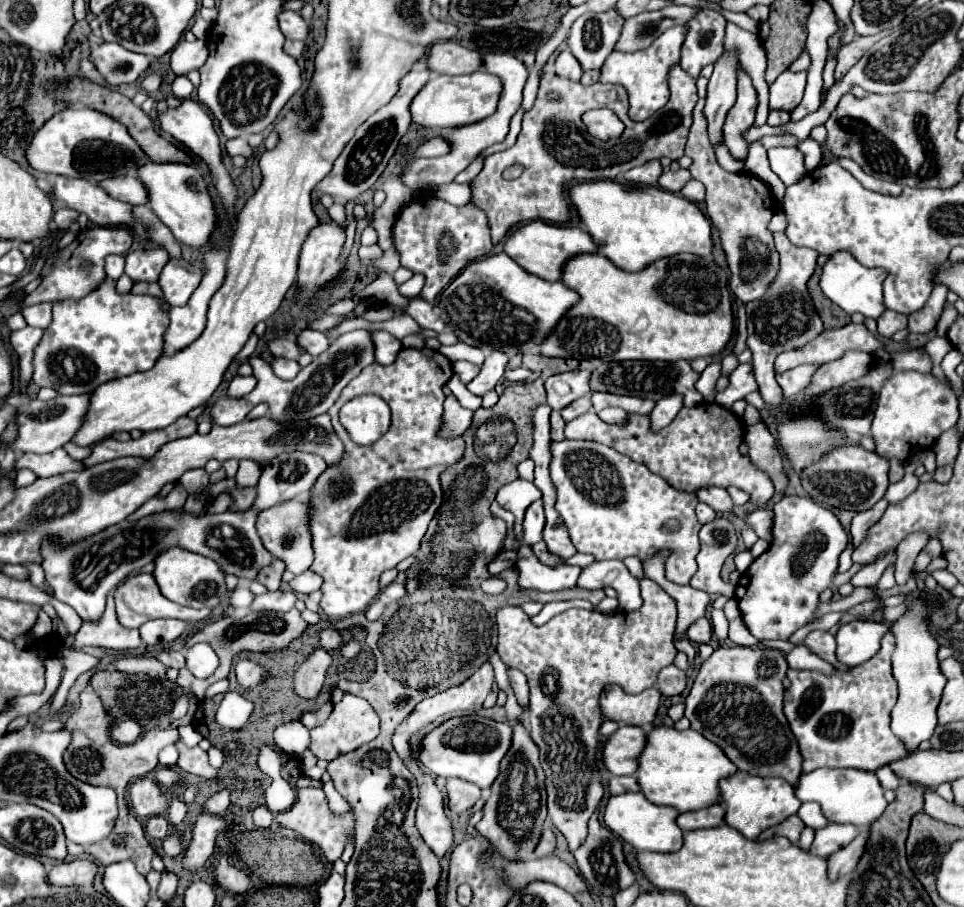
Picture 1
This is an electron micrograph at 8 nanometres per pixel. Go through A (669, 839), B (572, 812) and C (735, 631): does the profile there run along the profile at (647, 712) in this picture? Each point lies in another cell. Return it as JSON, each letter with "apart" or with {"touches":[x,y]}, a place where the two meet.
{"A":"apart","B":{"touches":[623,690]},"C":"apart"}

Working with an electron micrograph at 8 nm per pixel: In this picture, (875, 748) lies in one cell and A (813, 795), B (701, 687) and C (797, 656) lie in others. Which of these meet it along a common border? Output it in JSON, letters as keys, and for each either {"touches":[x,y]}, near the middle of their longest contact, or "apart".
{"A":{"touches":[840,767]},"B":{"touches":[792,730]},"C":{"touches":[812,669]}}

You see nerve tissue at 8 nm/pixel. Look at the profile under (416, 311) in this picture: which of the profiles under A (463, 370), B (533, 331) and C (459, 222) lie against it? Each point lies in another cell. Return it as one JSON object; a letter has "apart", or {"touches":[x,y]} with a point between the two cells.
{"A":"apart","B":{"touches":[440,316]},"C":{"touches":[426,300]}}

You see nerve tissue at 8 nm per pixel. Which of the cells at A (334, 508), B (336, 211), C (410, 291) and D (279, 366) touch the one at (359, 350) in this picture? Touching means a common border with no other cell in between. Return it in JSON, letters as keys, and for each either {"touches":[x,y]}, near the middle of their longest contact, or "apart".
{"A":{"touches":[348,383]},"B":"apart","C":"apart","D":{"touches":[281,377]}}

